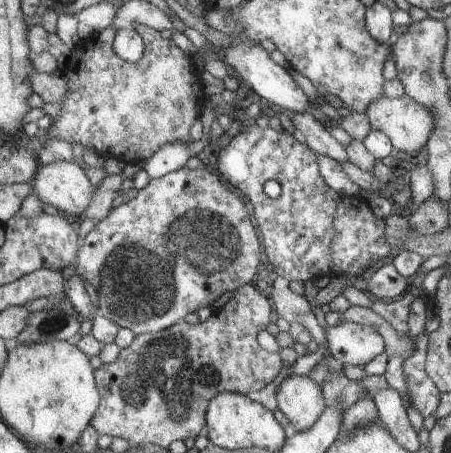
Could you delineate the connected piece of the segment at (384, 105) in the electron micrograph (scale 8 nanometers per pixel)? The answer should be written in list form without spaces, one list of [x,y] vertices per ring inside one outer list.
[[[407,94],[399,98],[388,98],[387,96],[381,97],[379,101],[373,101],[369,105],[368,112],[365,113],[372,130],[383,132],[392,143],[396,151],[421,151],[426,147],[433,129],[435,129],[435,119],[433,113],[429,109],[425,109],[421,103],[417,103],[411,99]]]

